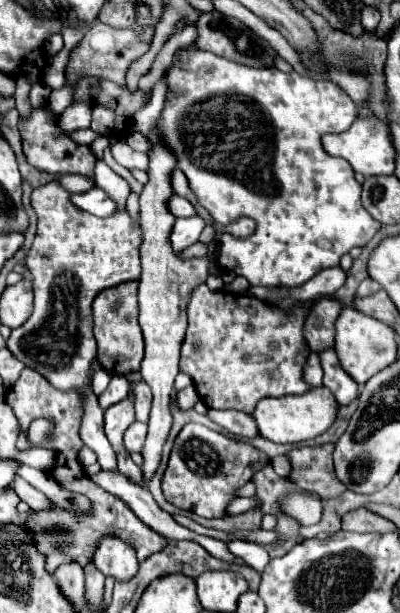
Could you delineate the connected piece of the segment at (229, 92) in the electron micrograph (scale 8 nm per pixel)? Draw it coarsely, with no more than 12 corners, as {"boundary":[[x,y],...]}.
{"boundary":[[183,48],[155,130],[217,266],[297,288],[381,222],[327,80]]}

